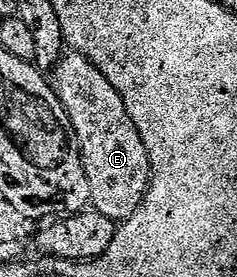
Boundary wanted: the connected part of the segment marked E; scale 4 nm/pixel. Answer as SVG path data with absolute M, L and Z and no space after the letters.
M78 53L64 54L55 64L49 82L69 117L79 143L85 177L89 181L90 206L115 220L116 224L126 223L133 213L137 213L147 196L151 162L145 141L141 141L141 133L137 133L137 125L133 125L129 109L125 109L125 101L121 101L121 93L109 85L105 73L101 73L97 65Z

